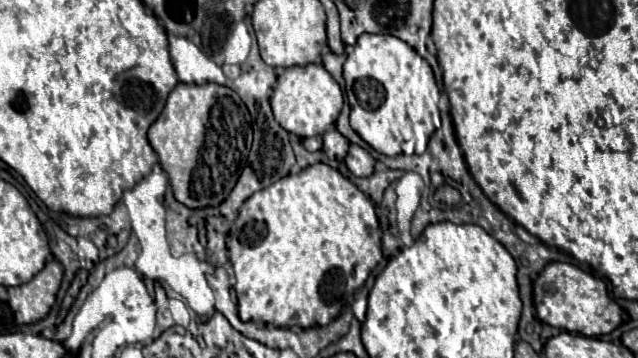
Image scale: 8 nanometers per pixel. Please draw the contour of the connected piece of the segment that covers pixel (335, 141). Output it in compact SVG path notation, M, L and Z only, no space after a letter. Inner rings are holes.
M332 127L332 129L328 129L326 133L324 133L324 147L322 147L322 151L330 157L330 159L336 159L336 161L342 161L344 157L346 157L346 151L348 151L350 143L348 143L348 139L336 129L336 127Z

